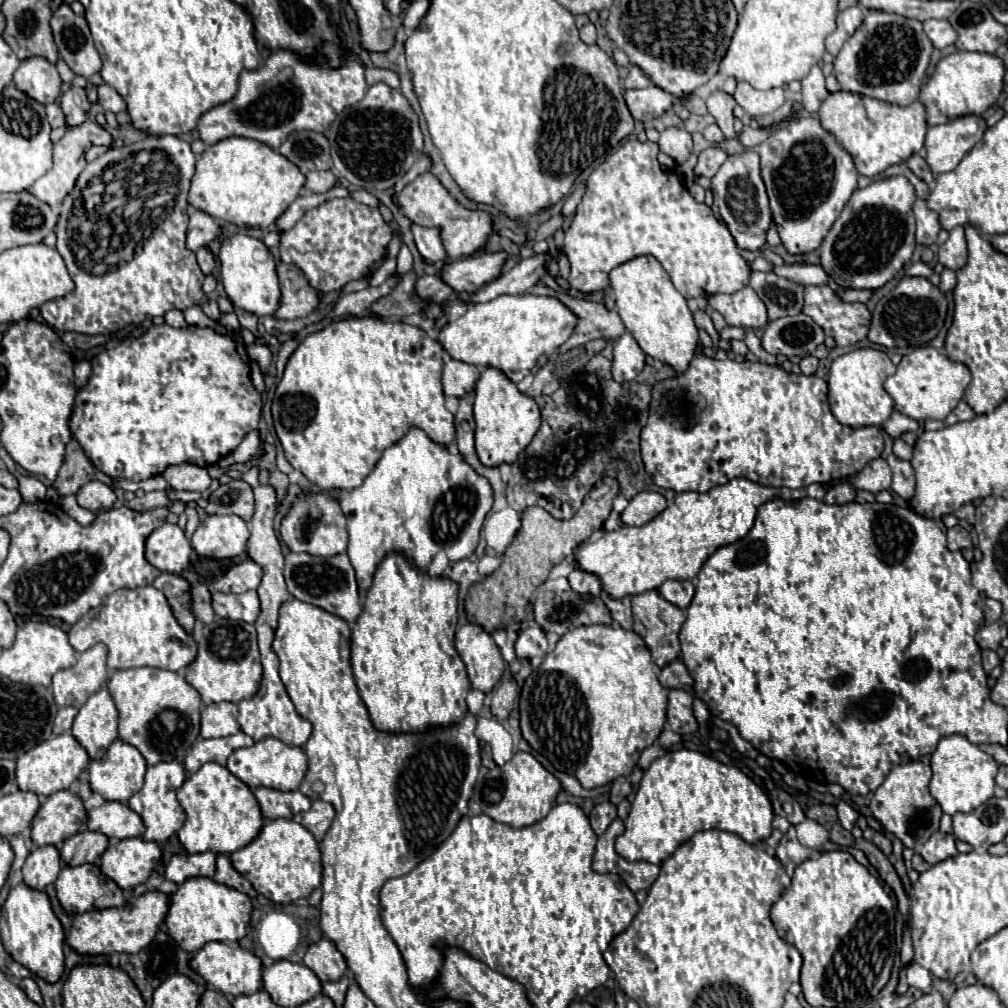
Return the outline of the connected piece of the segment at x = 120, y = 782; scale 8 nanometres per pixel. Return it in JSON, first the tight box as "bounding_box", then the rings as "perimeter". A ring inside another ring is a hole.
{"bounding_box":[89,739,147,803],"perimeter":[[[115,739],[115,741],[111,743],[111,747],[107,749],[107,753],[105,753],[101,759],[91,761],[91,765],[89,765],[91,791],[93,791],[93,793],[99,793],[105,801],[125,803],[131,795],[135,795],[135,793],[143,787],[145,771],[147,771],[147,763],[145,763],[145,759],[141,757],[141,753],[139,753],[133,745]]]}

